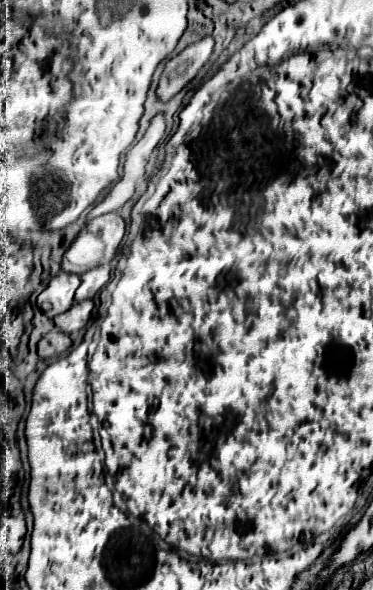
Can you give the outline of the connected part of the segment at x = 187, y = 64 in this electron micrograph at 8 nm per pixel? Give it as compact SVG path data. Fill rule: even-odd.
M202 37L200 41L188 45L184 51L180 51L176 57L172 57L158 83L158 97L162 101L172 99L182 87L186 87L198 71L208 63L210 55L214 51L214 37Z

